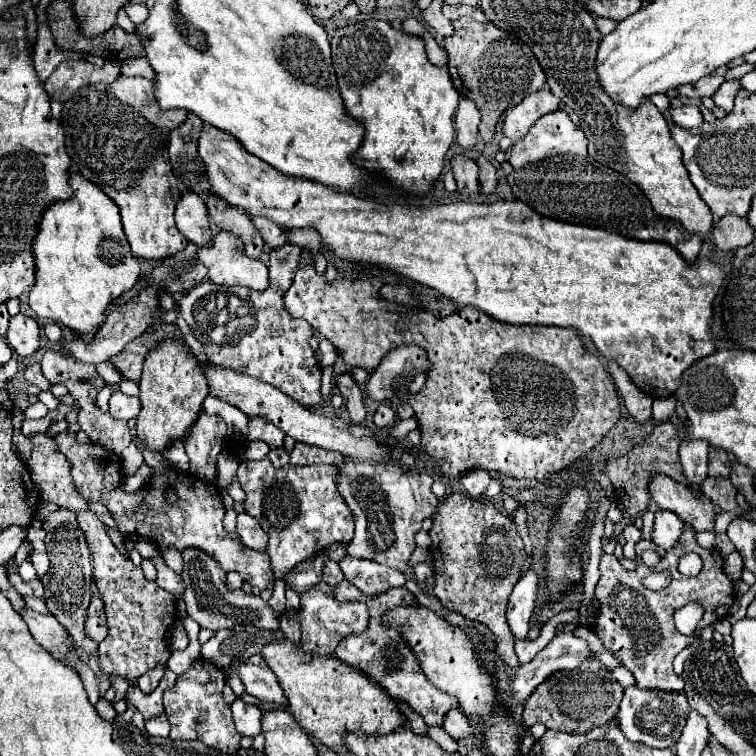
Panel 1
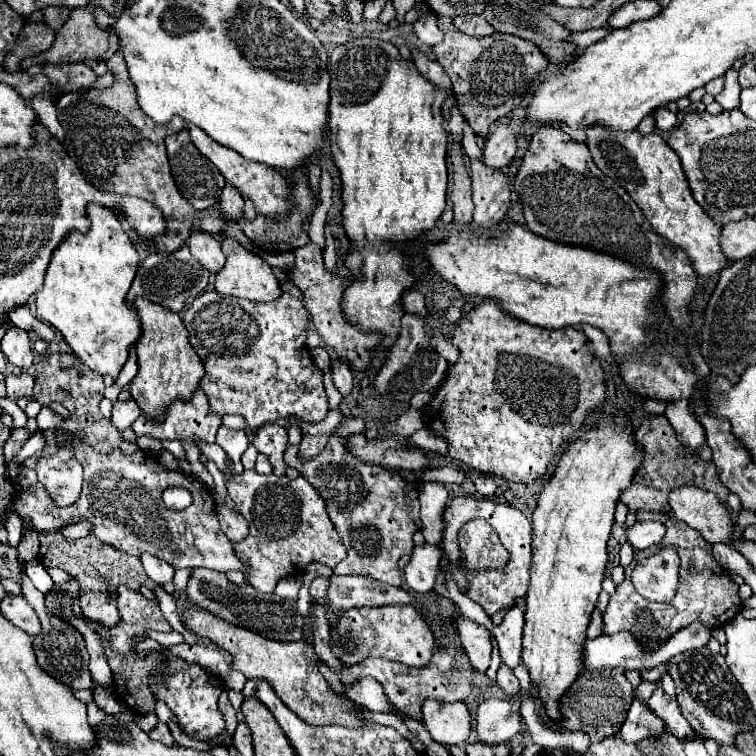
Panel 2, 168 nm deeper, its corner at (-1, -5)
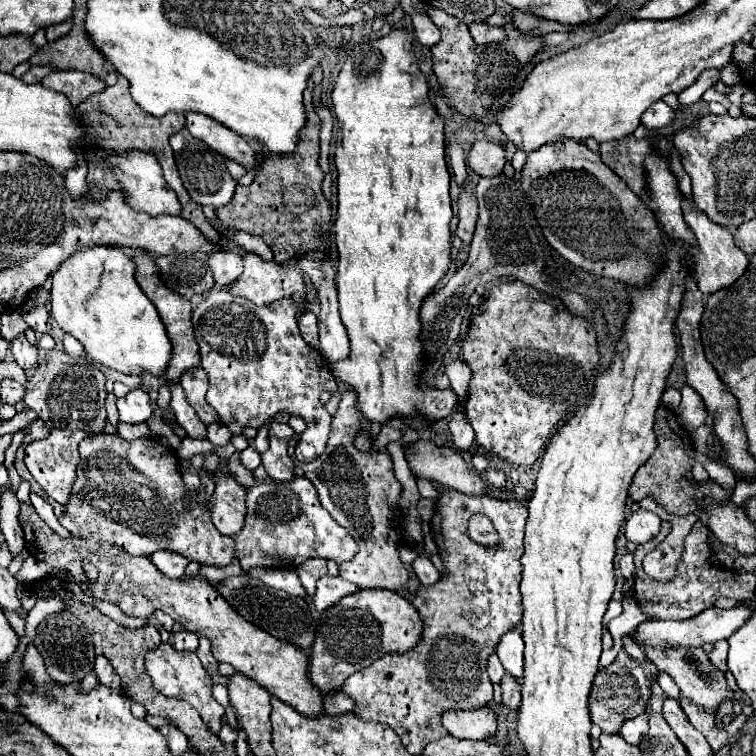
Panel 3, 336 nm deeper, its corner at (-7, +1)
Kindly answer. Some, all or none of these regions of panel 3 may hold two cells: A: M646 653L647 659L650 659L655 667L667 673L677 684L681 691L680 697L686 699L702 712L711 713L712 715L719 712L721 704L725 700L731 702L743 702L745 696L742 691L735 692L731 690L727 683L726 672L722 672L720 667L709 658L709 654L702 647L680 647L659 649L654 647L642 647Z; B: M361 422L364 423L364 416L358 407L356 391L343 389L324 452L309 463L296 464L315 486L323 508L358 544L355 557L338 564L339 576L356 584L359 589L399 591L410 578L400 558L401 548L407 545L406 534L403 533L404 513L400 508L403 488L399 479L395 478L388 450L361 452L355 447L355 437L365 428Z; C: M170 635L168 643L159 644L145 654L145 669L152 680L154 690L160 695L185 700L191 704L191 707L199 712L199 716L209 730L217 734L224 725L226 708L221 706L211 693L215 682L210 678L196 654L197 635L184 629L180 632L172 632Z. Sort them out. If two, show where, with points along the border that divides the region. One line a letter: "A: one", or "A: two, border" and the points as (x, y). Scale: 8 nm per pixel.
A: one
B: one
C: two, border (167, 643), (176, 649), (195, 651)

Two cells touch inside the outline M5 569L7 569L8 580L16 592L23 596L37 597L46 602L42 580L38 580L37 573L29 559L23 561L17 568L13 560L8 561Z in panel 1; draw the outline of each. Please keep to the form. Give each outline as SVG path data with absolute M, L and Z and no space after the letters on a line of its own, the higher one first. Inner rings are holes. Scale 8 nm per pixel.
M26 559L26 561L23 561L21 565L17 567L17 569L18 569L18 574L20 575L20 578L22 578L24 582L34 581L34 579L37 578L37 573L31 561L29 561L29 559Z
M13 560L6 563L5 569L7 569L8 580L10 580L10 584L12 584L13 589L16 589L16 592L23 596L37 597L37 599L46 602L42 580L36 578L34 581L24 582L24 580L20 578Z

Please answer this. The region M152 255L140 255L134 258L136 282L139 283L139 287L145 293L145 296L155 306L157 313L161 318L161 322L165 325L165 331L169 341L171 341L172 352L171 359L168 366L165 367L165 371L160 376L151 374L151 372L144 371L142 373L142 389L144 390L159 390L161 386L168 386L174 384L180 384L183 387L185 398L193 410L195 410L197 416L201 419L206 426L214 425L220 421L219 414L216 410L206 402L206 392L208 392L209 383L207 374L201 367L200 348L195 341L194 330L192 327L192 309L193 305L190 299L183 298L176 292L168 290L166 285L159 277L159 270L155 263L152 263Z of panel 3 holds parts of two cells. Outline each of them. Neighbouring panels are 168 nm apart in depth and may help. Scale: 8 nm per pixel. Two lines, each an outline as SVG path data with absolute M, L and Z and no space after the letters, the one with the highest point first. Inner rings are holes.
M140 255L134 258L136 282L139 283L139 287L145 293L145 296L155 306L157 313L161 318L161 322L165 325L165 331L169 341L171 341L172 352L171 359L168 366L165 367L165 371L160 376L151 374L151 372L144 371L142 373L142 389L144 390L159 390L161 386L168 386L178 384L182 374L189 370L200 366L201 356L200 348L195 341L194 330L192 327L192 309L193 305L190 299L183 298L176 292L168 290L166 285L159 277L159 270L155 263L152 263L152 255Z
M201 365L185 371L178 384L183 387L187 402L193 407L203 424L209 427L220 421L219 414L206 402L209 383L207 374Z

